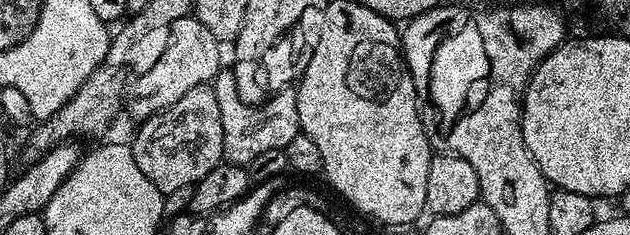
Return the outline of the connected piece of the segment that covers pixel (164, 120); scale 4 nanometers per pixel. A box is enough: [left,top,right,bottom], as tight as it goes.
[130,83,224,194]

